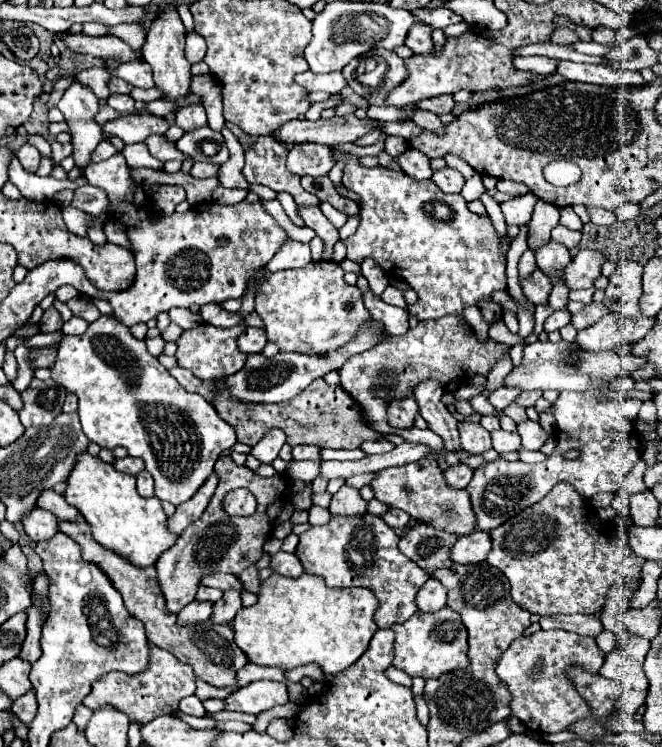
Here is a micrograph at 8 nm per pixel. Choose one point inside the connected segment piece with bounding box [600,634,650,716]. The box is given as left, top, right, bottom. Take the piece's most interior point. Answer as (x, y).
(624, 663)

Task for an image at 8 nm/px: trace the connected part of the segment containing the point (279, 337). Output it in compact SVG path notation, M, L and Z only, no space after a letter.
M310 262L298 270L274 272L260 282L260 296L256 296L256 312L266 324L266 338L278 344L280 352L330 352L340 344L348 342L352 332L370 320L370 312L360 300L360 288L344 282L344 270L336 262Z

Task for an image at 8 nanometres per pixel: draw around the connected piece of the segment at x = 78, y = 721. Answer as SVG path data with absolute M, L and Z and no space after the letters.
M80 704L80 708L76 708L74 714L74 724L76 724L80 730L84 730L86 724L88 724L88 720L90 720L90 716L92 716L92 710L86 708L84 704Z

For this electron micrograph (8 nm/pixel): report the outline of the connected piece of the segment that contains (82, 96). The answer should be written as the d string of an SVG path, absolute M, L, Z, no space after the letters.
M78 80L64 92L62 100L58 102L70 130L72 130L72 146L74 146L74 160L76 166L86 168L90 164L90 154L102 140L102 128L94 122L98 112L98 98L84 88Z

